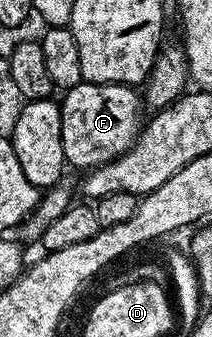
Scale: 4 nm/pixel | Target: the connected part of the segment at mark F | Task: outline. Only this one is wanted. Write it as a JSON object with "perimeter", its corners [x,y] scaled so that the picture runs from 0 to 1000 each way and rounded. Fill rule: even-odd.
{"perimeter":[[[368,246],[288,285],[292,427],[302,466],[335,499],[439,501],[561,472],[651,415],[679,341],[651,332],[660,282],[585,246]]]}

